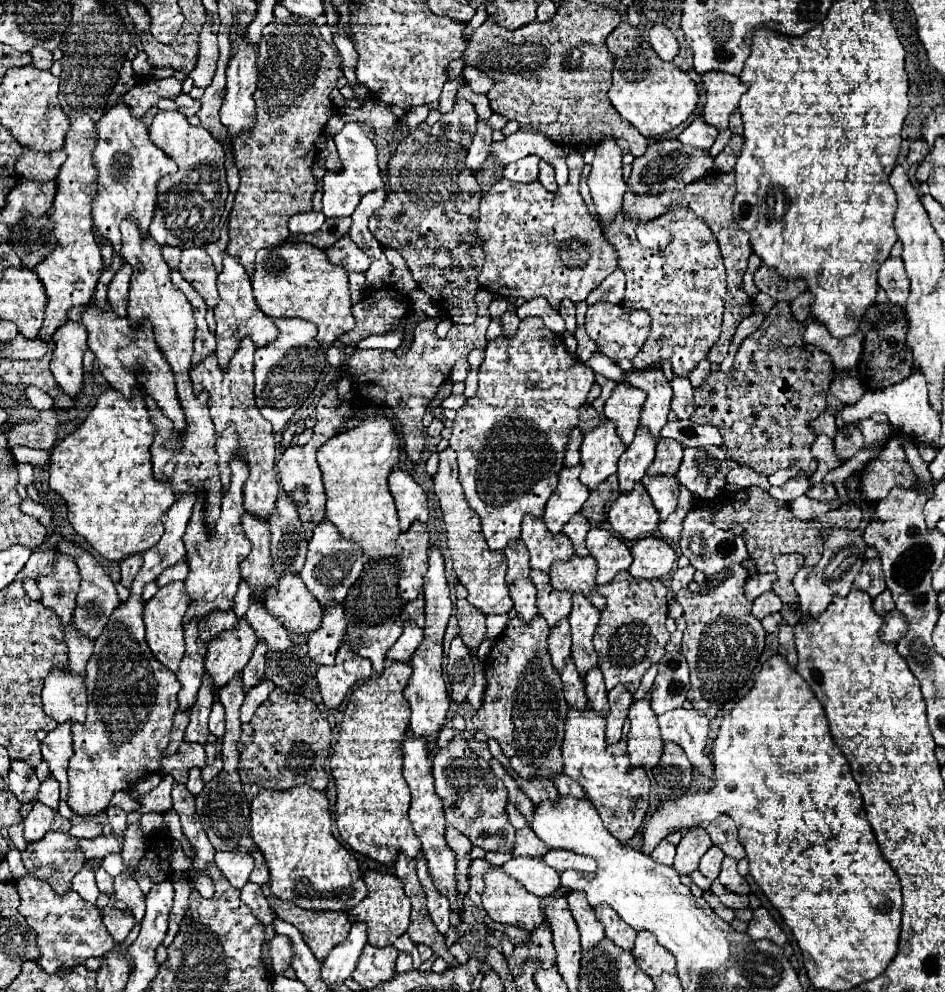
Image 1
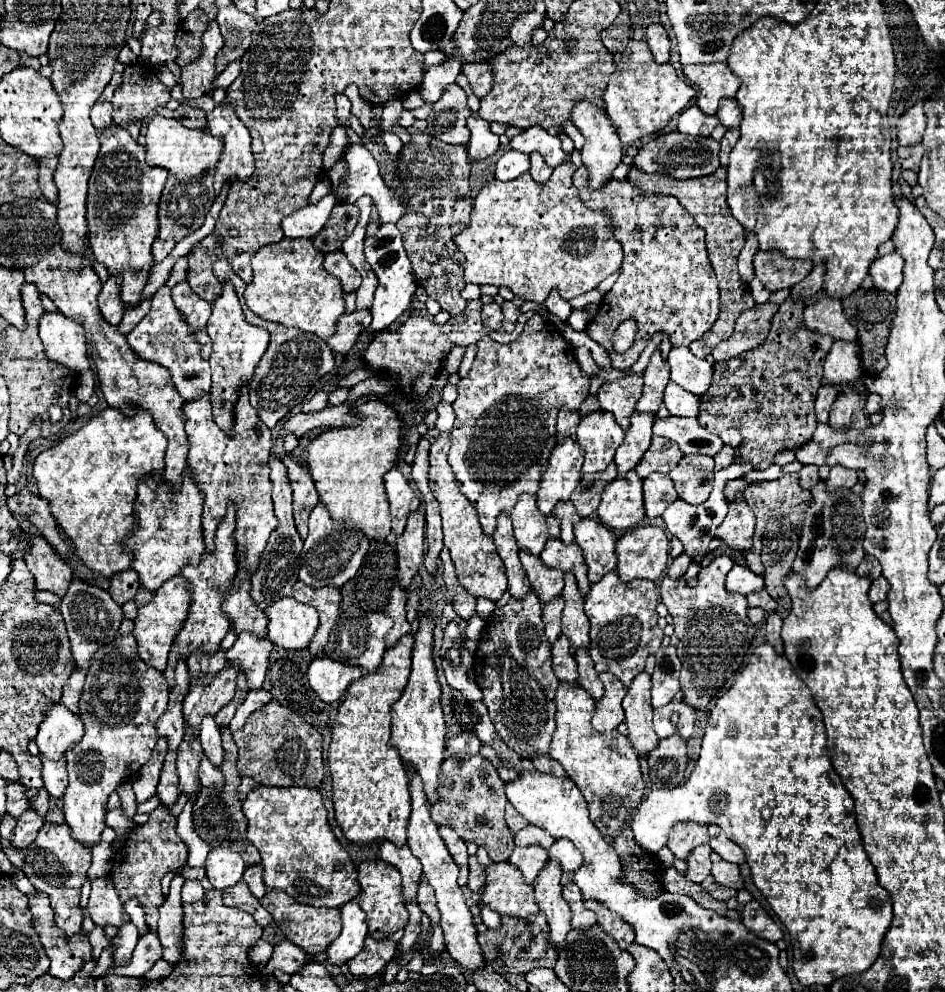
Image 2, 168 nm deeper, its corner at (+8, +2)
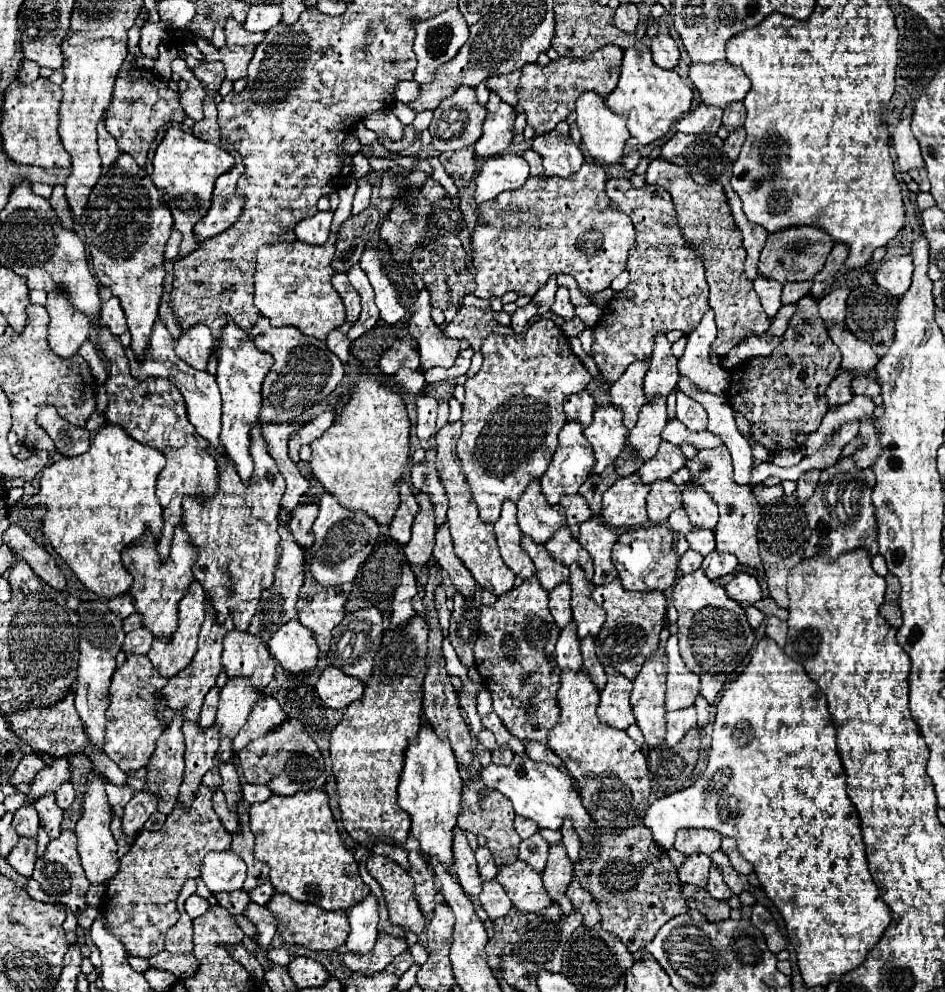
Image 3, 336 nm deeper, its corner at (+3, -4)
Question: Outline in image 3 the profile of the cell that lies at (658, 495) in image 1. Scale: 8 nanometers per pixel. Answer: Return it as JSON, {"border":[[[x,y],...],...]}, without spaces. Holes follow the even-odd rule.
{"border":[[[657,480],[647,494],[647,514],[655,524],[663,524],[673,510],[681,508],[681,492],[671,480]]]}

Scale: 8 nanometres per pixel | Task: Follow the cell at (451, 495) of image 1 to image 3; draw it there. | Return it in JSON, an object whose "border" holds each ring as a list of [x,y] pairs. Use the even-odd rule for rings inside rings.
{"border":[[[461,422],[445,424],[435,434],[435,442],[437,442],[437,446],[435,446],[435,450],[437,450],[437,474],[439,474],[439,480],[441,480],[441,484],[445,488],[445,492],[447,492],[447,500],[449,500],[447,524],[449,524],[449,530],[451,530],[451,536],[453,536],[453,542],[455,542],[457,558],[465,564],[465,568],[473,574],[475,582],[483,590],[489,590],[495,596],[501,596],[501,594],[505,594],[507,590],[513,588],[515,574],[505,566],[503,558],[499,556],[493,526],[485,524],[479,518],[477,506],[475,506],[475,502],[471,498],[471,492],[469,492],[469,484],[467,484],[463,472],[459,470],[461,462],[459,462],[457,452],[455,452],[455,444],[457,444],[459,436],[461,436]]]}

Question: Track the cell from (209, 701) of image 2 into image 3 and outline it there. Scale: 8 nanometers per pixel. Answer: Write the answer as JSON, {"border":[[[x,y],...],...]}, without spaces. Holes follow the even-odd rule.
{"border":[[[191,720],[183,722],[183,736],[185,736],[185,774],[183,774],[183,784],[179,792],[179,802],[183,806],[189,806],[197,792],[197,784],[201,784],[201,778],[205,772],[215,764],[217,748],[219,748],[219,738],[221,730],[217,724],[213,728],[201,730],[199,724],[193,724]]]}

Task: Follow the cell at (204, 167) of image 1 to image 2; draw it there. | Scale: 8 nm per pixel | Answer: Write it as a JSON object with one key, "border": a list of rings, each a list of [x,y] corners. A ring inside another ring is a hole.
{"border":[[[154,116],[146,132],[146,162],[164,164],[168,182],[160,198],[160,234],[158,238],[174,238],[176,242],[198,230],[204,224],[208,208],[214,204],[214,178],[212,170],[222,154],[222,142],[208,132],[190,130],[174,118]]]}

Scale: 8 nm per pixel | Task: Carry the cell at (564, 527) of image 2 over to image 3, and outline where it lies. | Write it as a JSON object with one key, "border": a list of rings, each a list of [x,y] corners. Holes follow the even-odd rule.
{"border":[[[575,494],[575,496],[563,496],[561,502],[559,502],[565,510],[565,516],[567,516],[567,526],[571,530],[571,534],[577,538],[579,536],[579,526],[591,518],[591,510],[587,506],[587,502]]]}

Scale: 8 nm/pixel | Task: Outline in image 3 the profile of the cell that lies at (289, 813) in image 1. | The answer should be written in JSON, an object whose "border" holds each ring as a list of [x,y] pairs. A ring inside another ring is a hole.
{"border":[[[309,790],[293,796],[273,794],[269,800],[253,804],[249,818],[255,836],[255,856],[269,864],[269,880],[277,892],[323,910],[349,910],[369,894],[369,888],[359,876],[359,864],[337,832],[325,792]]]}

